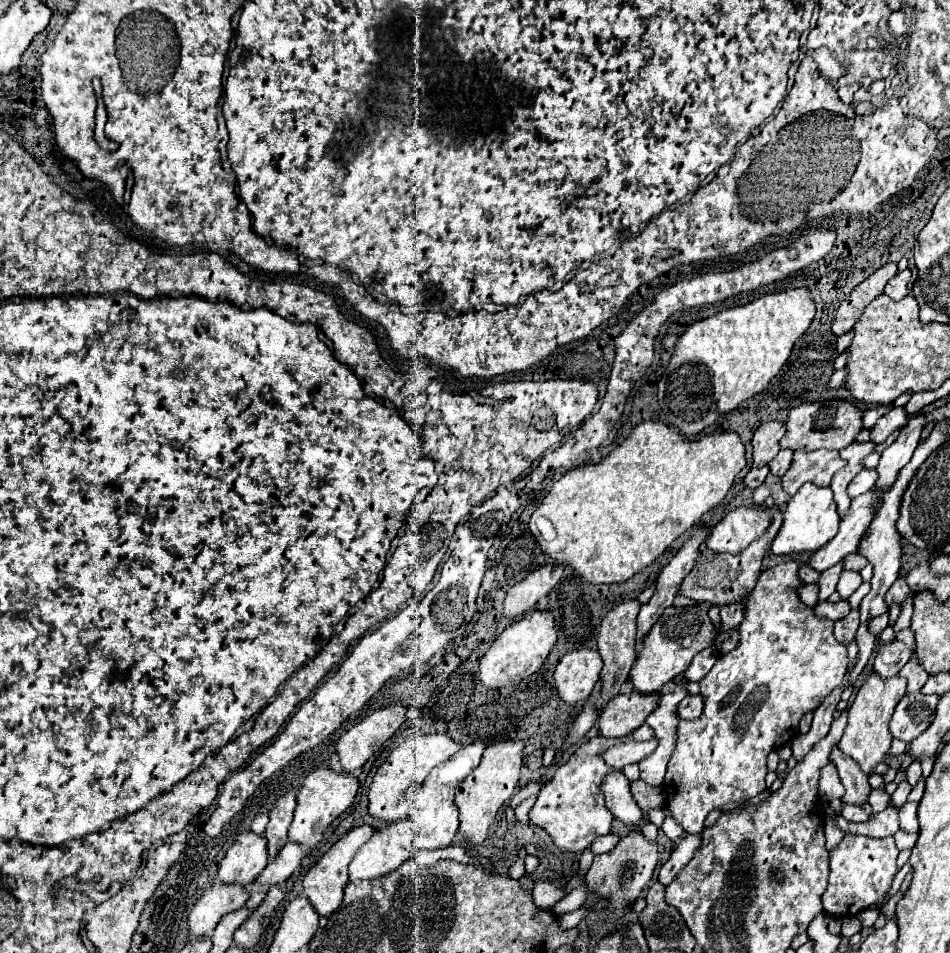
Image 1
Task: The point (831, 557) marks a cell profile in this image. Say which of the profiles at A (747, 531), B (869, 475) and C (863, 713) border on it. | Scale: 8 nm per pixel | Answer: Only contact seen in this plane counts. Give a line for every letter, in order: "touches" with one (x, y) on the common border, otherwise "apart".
A: apart
B: touches (863, 492)
C: apart

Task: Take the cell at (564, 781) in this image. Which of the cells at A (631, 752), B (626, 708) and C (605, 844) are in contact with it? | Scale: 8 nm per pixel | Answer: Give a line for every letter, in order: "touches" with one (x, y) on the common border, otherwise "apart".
A: touches (607, 750)
B: touches (613, 737)
C: touches (598, 836)

